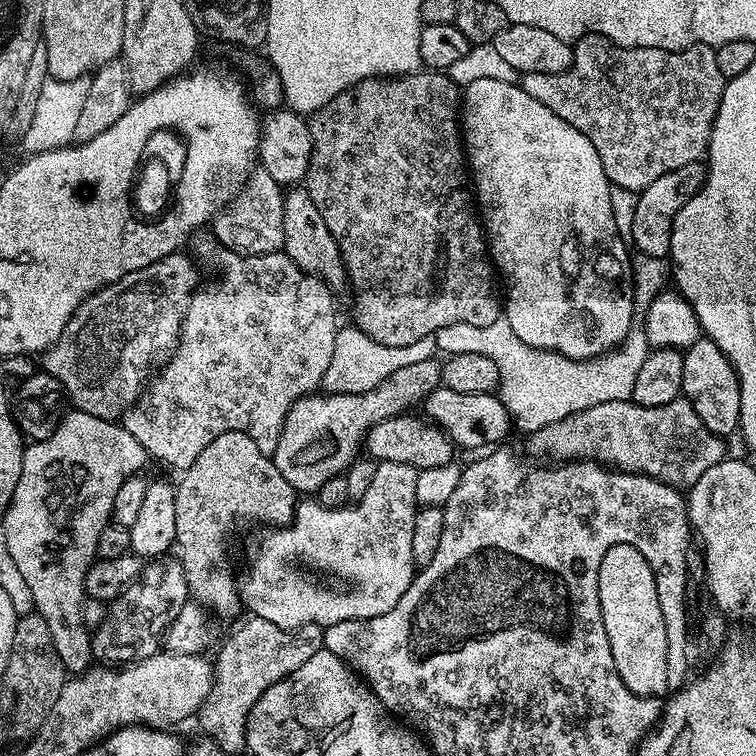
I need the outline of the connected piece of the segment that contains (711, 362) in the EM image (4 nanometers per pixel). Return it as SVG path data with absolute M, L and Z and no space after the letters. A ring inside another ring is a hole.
M707 338L694 342L694 346L683 349L682 396L694 406L694 412L715 436L728 438L740 427L740 380L726 354Z

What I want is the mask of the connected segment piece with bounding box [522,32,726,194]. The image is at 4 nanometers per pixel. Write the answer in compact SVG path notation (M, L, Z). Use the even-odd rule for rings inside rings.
M593 32L572 44L572 64L566 71L558 74L525 72L522 76L522 87L526 94L530 94L530 98L536 98L538 102L542 102L542 106L546 106L546 110L554 110L554 114L558 114L558 118L562 118L562 122L570 122L570 126L574 126L574 130L582 130L582 134L586 134L586 138L590 138L590 142L594 142L594 150L598 150L598 158L602 158L602 170L606 170L608 183L637 194L643 192L646 186L650 186L650 182L662 178L662 174L670 174L672 170L697 163L707 153L708 139L712 133L714 118L718 114L718 106L722 102L725 83L722 70L718 70L716 48L711 44L695 44L689 48L683 48L680 52L662 52L657 48L623 48L610 38L599 36Z

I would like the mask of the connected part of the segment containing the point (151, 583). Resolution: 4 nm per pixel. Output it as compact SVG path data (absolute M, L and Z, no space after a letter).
M165 554L153 559L152 564L141 571L140 576L123 594L116 600L111 601L105 610L102 622L91 633L92 654L95 663L100 666L123 666L126 664L137 664L139 660L145 660L161 651L164 642L164 631L182 614L182 606L186 606L190 600L188 595L188 583L184 567L175 555Z

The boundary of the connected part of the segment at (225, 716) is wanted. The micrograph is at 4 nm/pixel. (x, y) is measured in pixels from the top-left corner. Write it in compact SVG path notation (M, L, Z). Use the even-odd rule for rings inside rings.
M248 618L241 628L236 628L228 636L228 641L220 648L220 653L214 656L214 671L212 674L212 685L210 692L206 694L206 700L202 702L198 713L200 720L200 732L209 736L226 754L232 752L244 752L246 748L246 722L250 710L282 678L286 678L294 670L302 666L302 662L307 662L309 658L314 658L316 652L324 648L324 628L319 624L307 624L301 628L279 628L274 626L274 622Z

